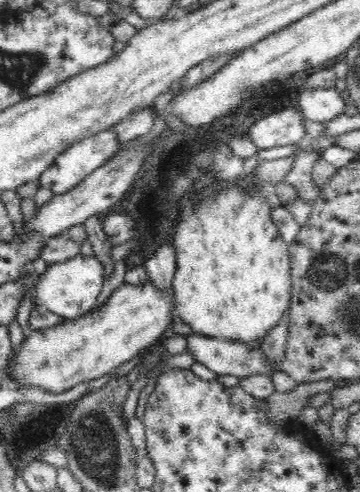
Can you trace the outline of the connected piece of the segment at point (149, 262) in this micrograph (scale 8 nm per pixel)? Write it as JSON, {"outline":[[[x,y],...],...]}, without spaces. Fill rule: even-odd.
{"outline":[[[172,240],[165,243],[143,263],[150,280],[159,290],[172,290],[172,280],[176,271],[176,252]]]}

